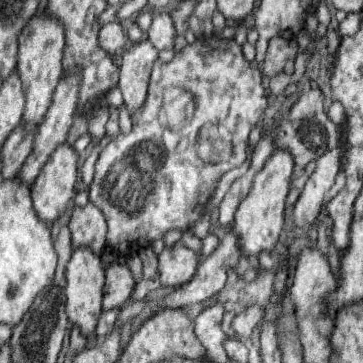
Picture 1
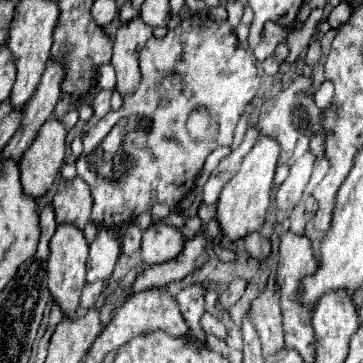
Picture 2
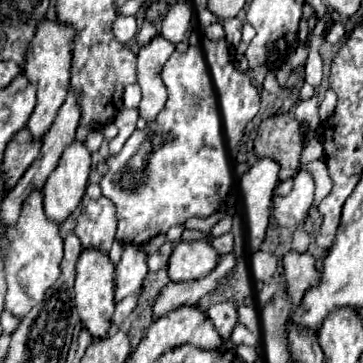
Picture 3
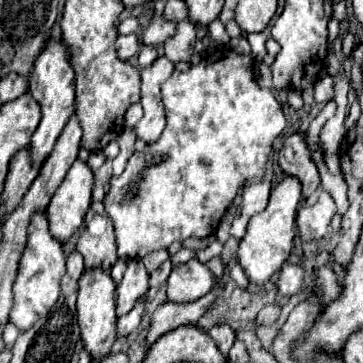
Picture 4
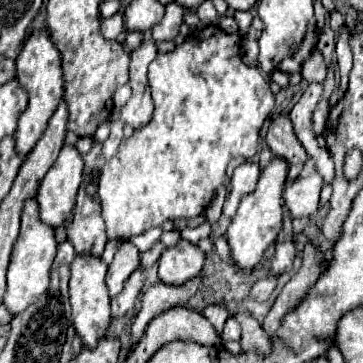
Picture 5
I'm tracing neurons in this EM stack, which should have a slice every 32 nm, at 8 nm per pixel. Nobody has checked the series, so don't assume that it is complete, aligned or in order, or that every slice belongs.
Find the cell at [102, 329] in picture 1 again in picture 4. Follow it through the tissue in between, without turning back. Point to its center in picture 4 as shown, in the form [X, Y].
[130, 323]

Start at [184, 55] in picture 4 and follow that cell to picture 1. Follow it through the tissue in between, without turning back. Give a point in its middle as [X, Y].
[161, 34]

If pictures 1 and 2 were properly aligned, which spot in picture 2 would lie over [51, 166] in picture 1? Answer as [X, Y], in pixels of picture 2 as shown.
[38, 140]

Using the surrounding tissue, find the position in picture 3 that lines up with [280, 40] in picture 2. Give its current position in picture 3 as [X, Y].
[277, 59]

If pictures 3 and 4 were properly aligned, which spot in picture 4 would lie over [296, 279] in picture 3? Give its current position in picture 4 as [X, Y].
[319, 296]

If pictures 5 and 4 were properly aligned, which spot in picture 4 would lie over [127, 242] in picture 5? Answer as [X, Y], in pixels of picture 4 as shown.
[137, 259]

